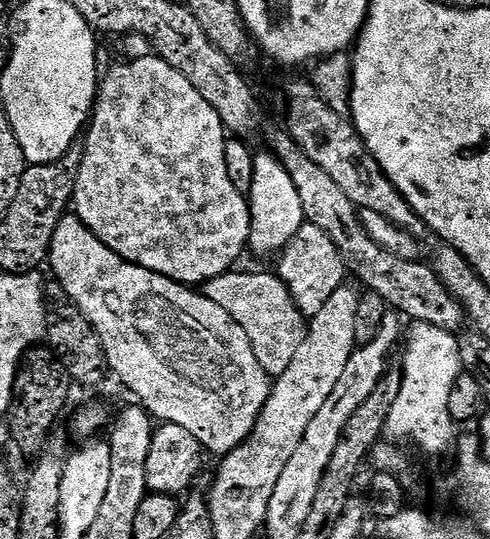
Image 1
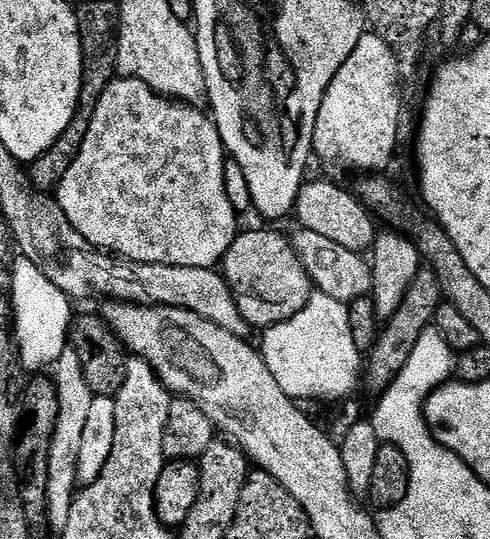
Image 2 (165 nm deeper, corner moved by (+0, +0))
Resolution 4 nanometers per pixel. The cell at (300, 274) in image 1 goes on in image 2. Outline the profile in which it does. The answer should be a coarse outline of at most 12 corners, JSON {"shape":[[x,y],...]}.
{"shape":[[241,231],[222,275],[257,330],[314,291],[291,239]]}

